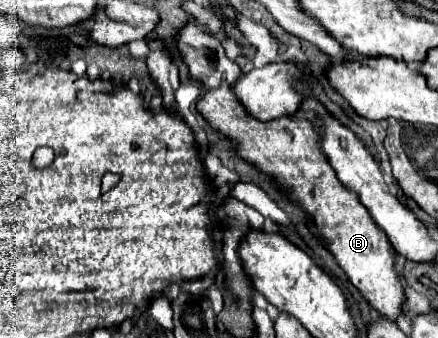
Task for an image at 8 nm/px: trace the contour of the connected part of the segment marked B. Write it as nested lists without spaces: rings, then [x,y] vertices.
[[[194,22],[186,24],[180,30],[178,48],[190,68],[192,78],[196,78],[206,90],[196,104],[200,114],[218,132],[238,142],[238,154],[246,162],[268,172],[282,184],[284,190],[292,194],[292,198],[316,224],[318,236],[324,238],[324,246],[334,254],[340,268],[348,274],[350,282],[362,292],[362,296],[378,314],[384,314],[386,318],[396,322],[396,318],[402,314],[406,292],[402,286],[402,278],[394,268],[394,248],[386,234],[376,226],[374,218],[358,200],[358,196],[338,180],[334,168],[320,148],[320,136],[314,130],[312,122],[292,120],[292,116],[260,122],[250,116],[232,92],[232,86],[242,76],[240,66],[224,54],[220,38],[206,32],[202,26]]]

